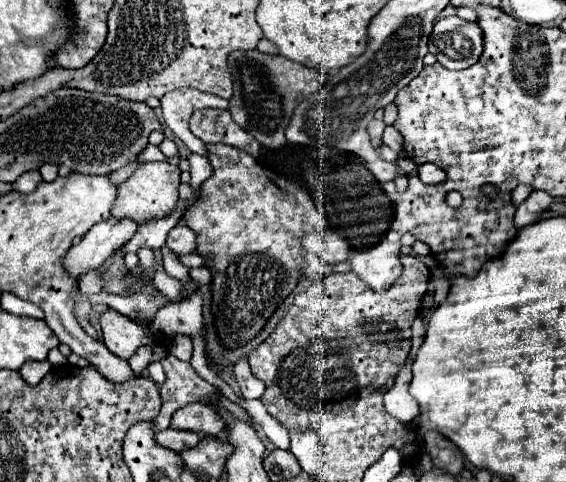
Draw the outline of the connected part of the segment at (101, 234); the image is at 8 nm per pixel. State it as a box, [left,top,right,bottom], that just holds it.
[64,217,138,277]

